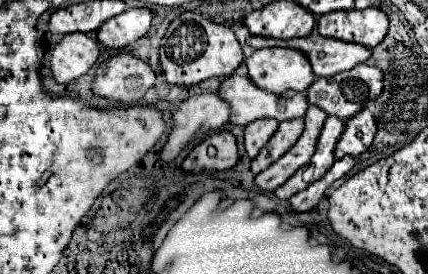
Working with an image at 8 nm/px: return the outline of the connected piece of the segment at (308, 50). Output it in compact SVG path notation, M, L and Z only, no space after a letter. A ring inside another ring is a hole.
M313 31L307 37L295 37L295 39L287 39L287 41L249 35L247 45L251 45L253 49L263 49L263 47L293 47L293 49L299 49L311 61L313 73L317 77L333 77L341 71L353 69L359 63L365 63L371 57L369 47L363 47L359 43L343 43L339 39L323 37L317 31Z

